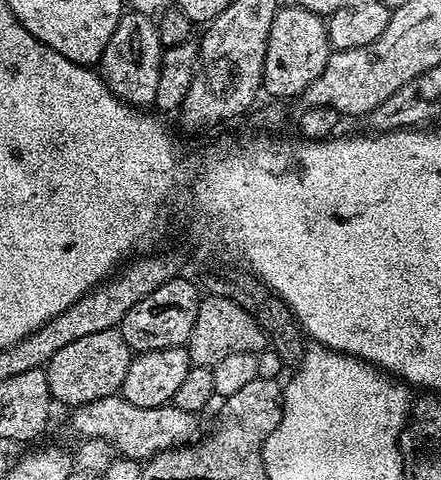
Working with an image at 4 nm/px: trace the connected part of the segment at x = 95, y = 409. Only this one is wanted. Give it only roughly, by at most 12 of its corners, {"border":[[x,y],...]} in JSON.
{"border":[[121,395],[77,406],[79,438],[139,463],[191,442],[199,418]]}

